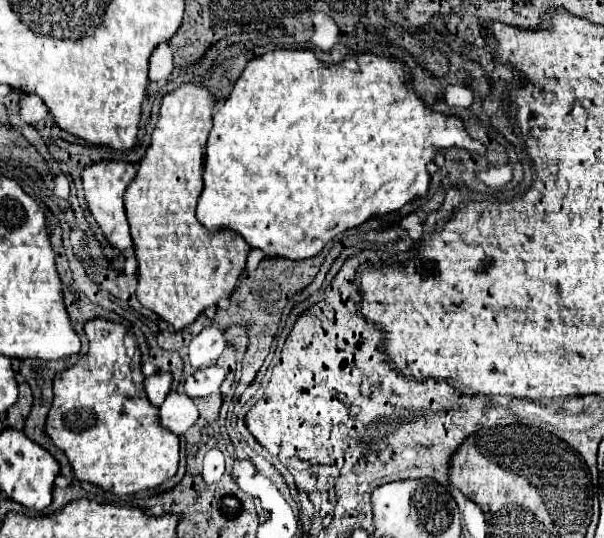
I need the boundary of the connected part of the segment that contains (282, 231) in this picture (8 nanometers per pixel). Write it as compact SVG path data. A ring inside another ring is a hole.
M276 50L266 52L264 56L258 56L250 60L234 84L228 100L222 104L222 108L212 118L214 126L208 138L208 150L206 150L206 162L204 162L204 190L198 198L198 220L208 232L218 230L232 230L240 234L252 250L262 250L268 258L286 258L286 260L304 260L316 256L326 242L330 242L336 234L360 226L372 216L388 214L394 210L400 210L408 200L416 196L424 196L428 192L430 174L426 170L426 164L432 162L434 154L440 148L466 148L474 150L478 154L484 154L486 148L472 140L468 132L464 130L464 124L456 116L442 116L434 114L430 108L424 106L424 102L414 94L414 90L408 86L408 72L404 66L396 60L380 58L374 54L362 54L362 56L348 56L340 66L326 68L322 62L316 60L316 56L310 50Z

